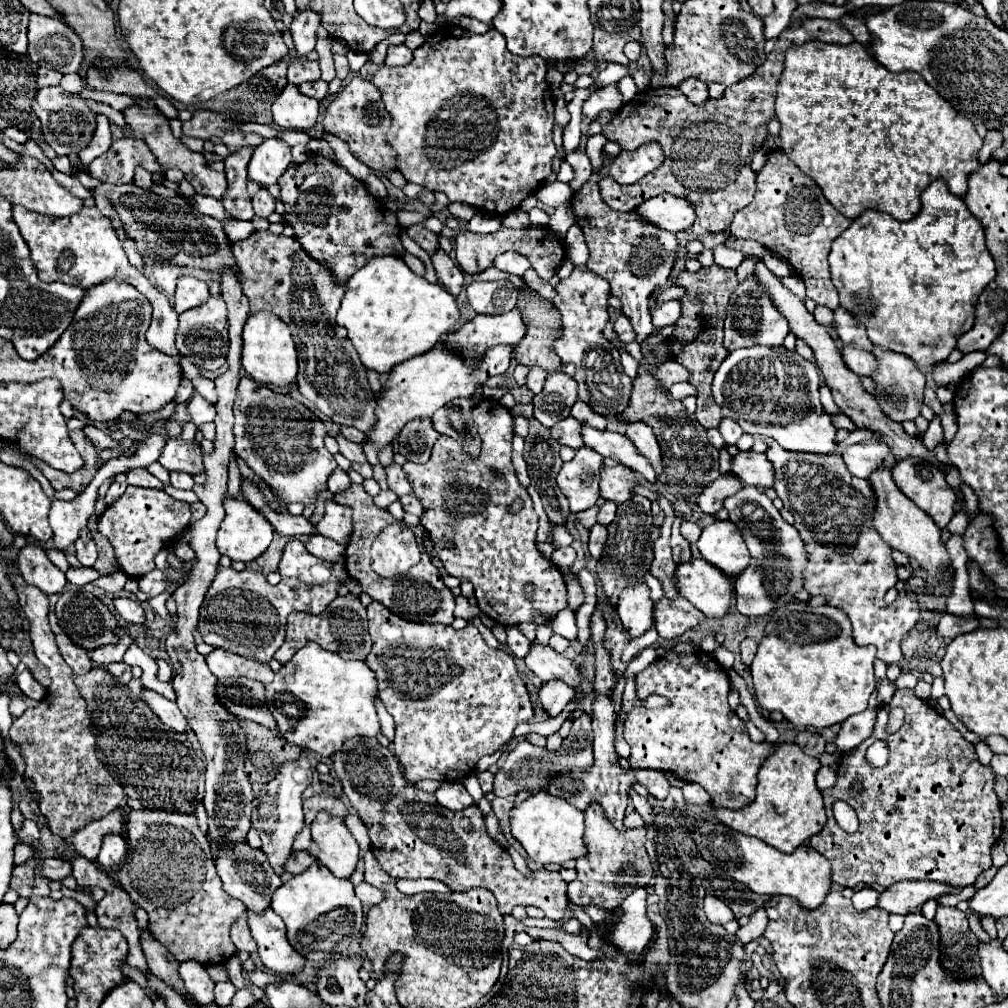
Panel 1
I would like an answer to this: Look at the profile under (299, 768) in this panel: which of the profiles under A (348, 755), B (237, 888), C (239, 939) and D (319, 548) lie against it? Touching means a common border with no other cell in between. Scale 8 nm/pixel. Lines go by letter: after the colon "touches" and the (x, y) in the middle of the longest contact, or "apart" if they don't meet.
A: apart
B: touches (269, 863)
C: apart
D: apart

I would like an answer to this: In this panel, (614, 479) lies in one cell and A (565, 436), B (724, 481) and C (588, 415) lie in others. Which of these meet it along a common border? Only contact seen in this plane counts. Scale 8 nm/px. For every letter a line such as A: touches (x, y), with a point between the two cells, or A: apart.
A: apart
B: apart
C: apart

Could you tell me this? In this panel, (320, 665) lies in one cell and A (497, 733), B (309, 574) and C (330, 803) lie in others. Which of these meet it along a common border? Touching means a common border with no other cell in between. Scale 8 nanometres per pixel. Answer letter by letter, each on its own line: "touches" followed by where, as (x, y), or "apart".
A: touches (375, 676)
B: apart
C: apart

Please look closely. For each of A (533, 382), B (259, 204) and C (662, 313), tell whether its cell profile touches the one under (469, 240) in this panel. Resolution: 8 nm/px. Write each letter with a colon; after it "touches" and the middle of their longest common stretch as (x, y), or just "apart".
A: apart
B: apart
C: apart

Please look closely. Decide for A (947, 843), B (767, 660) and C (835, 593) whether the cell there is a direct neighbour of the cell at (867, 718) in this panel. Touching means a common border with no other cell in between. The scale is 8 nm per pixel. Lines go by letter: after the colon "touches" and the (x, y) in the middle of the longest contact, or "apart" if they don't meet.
A: touches (868, 737)
B: touches (863, 710)
C: apart

